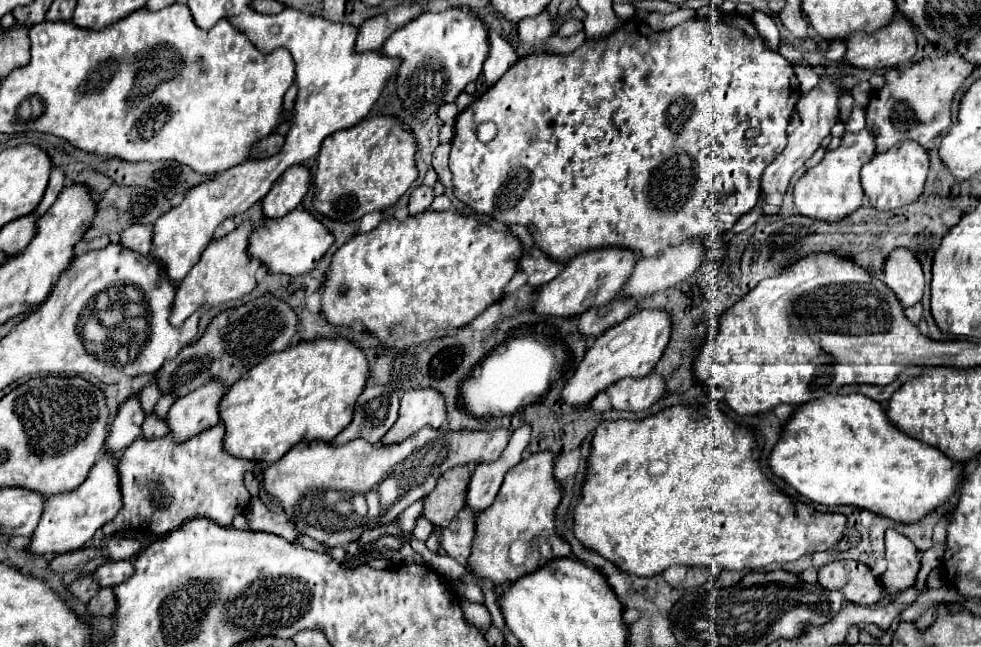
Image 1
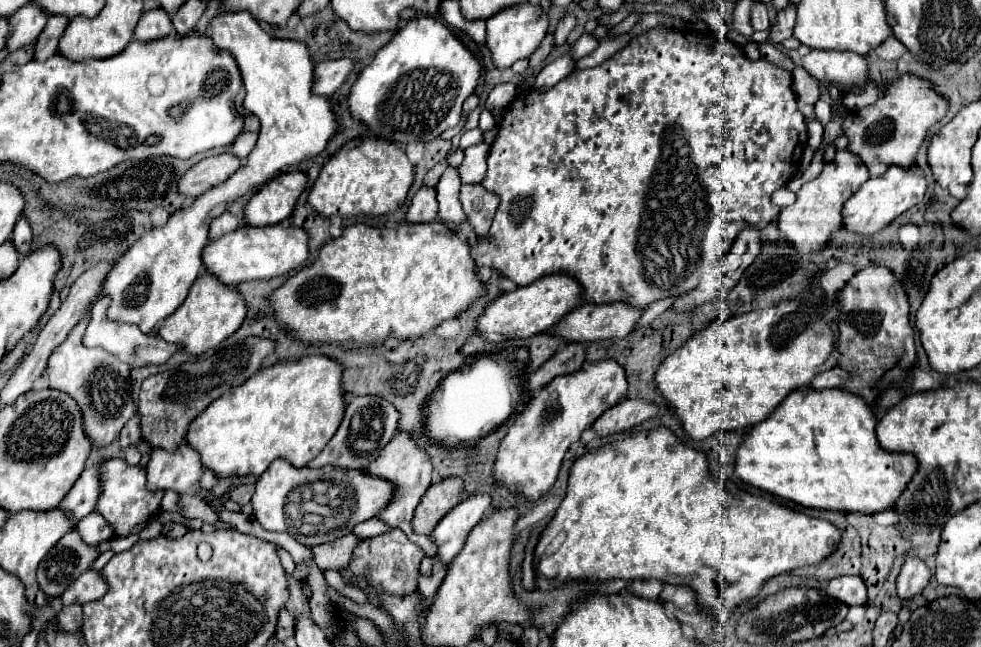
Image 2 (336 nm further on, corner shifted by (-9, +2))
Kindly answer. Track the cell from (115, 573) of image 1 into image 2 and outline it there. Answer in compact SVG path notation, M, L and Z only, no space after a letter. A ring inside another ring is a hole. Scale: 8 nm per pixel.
M88 570L86 574L82 574L76 582L72 582L62 594L60 600L64 606L68 604L86 604L90 600L98 600L106 594L106 582L104 578L100 578L100 574L96 570Z

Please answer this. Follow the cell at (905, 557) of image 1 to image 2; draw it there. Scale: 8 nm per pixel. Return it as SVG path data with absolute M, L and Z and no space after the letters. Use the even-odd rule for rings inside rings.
M908 558L896 580L898 596L902 600L908 600L908 598L920 594L928 586L930 578L932 578L932 574L930 574L930 568L924 564L924 560Z

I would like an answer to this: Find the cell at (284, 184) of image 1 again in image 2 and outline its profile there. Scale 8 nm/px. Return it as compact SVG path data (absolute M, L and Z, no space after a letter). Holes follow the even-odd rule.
M286 172L280 174L278 178L274 178L274 182L270 182L270 186L262 186L262 190L258 190L246 204L244 208L244 218L248 226L272 226L272 224L280 224L286 218L290 218L298 196L302 194L306 186L306 176L302 172Z

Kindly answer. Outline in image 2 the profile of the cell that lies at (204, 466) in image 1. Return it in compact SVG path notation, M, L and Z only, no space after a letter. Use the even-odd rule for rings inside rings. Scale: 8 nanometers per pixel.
M122 458L106 460L100 466L100 496L96 502L96 510L114 526L116 536L128 536L138 524L146 522L152 514L158 512L158 504L162 494L152 494L146 488L146 470L140 466L130 466Z

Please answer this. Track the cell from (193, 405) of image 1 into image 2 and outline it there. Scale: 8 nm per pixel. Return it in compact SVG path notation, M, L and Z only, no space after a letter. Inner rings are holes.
M182 442L182 446L172 454L164 450L152 450L150 462L146 466L148 490L176 490L206 498L208 492L198 490L198 478L202 472L204 468L200 464L200 454L192 450L186 442Z

